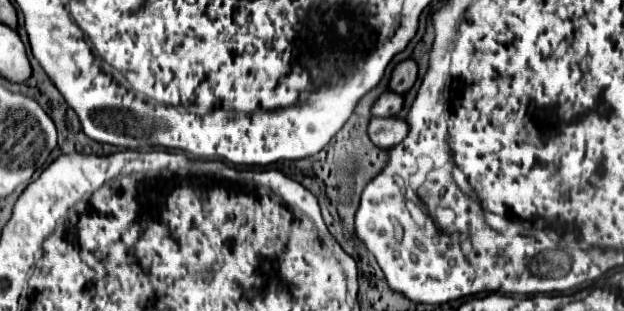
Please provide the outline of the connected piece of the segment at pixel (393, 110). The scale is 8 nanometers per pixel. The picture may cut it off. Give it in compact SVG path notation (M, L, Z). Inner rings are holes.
M386 91L380 95L380 99L374 103L372 107L372 115L374 117L392 117L398 115L400 109L404 105L404 95L394 93L394 91Z

